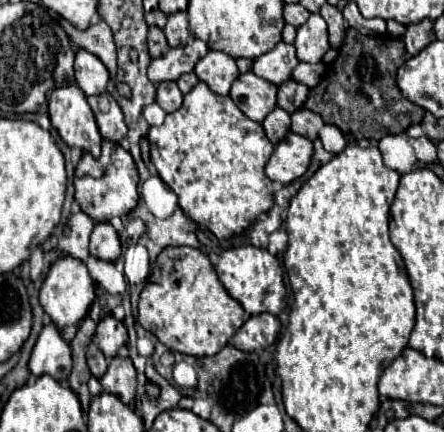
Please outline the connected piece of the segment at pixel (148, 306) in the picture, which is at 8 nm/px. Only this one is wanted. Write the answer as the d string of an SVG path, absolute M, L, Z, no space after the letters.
M166 247L156 257L156 263L148 281L152 283L146 283L138 301L138 323L146 331L154 333L156 339L170 351L178 351L178 353L194 355L194 357L216 355L220 349L228 345L234 331L238 331L238 327L246 321L246 313L242 305L226 293L226 289L218 281L218 275L208 255L196 247Z

